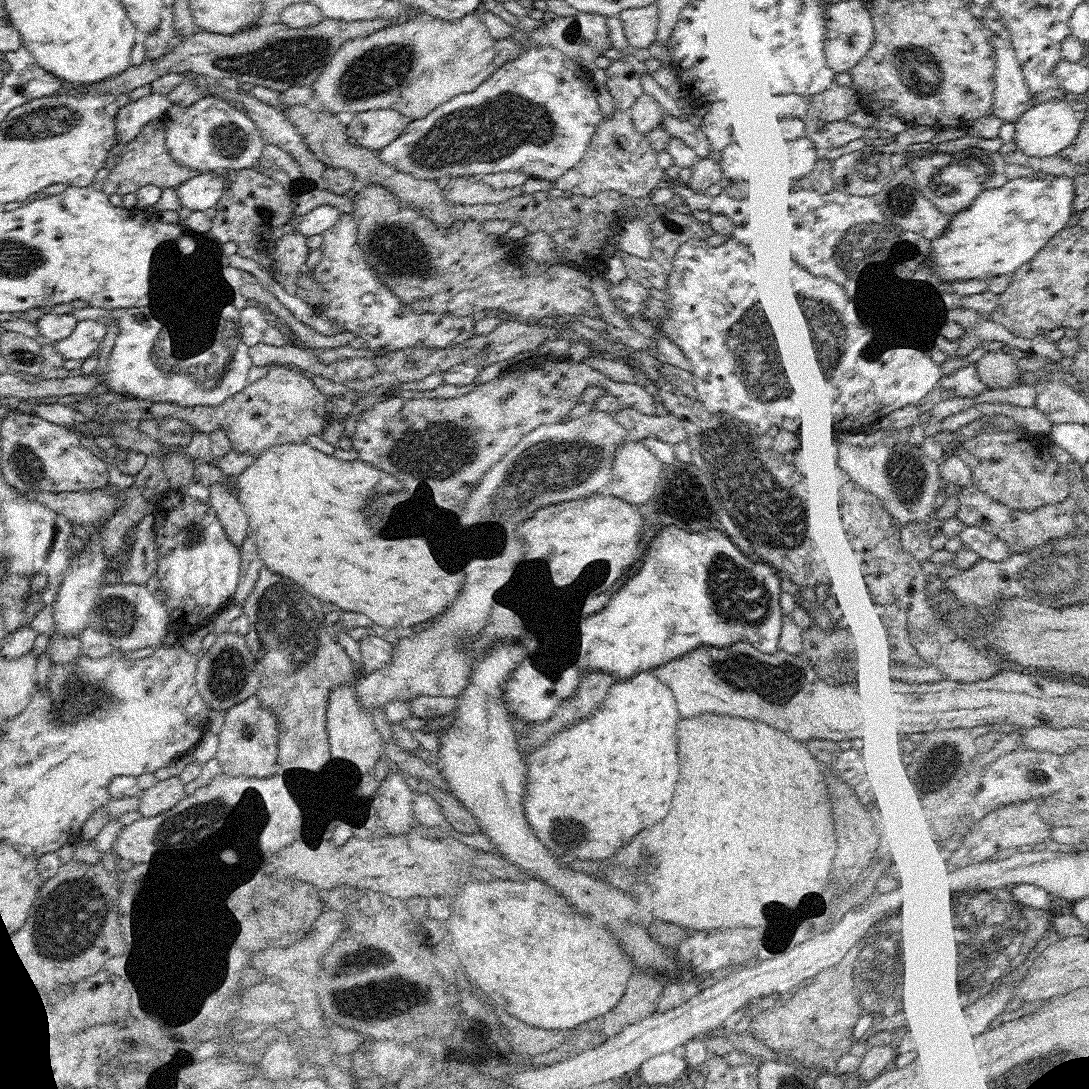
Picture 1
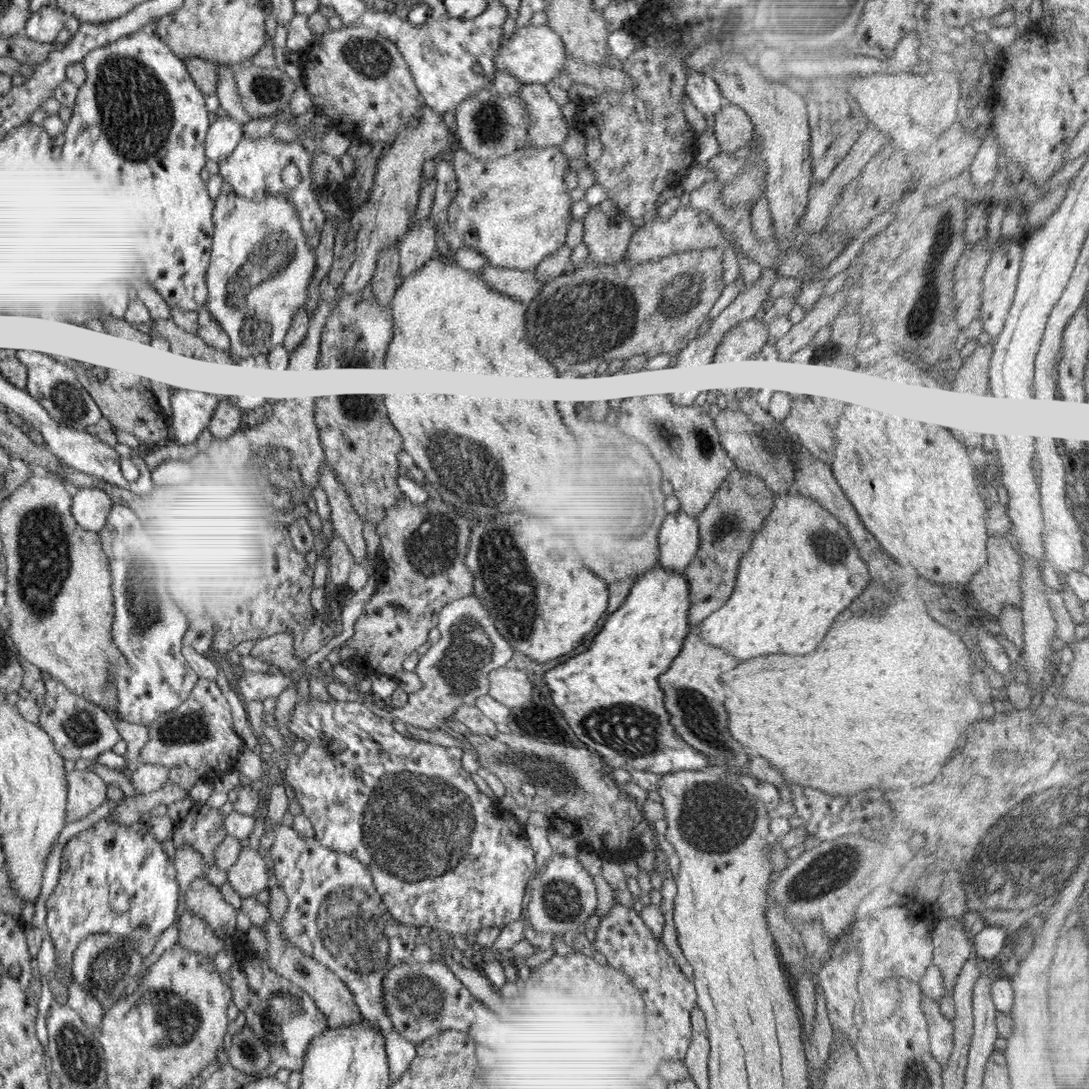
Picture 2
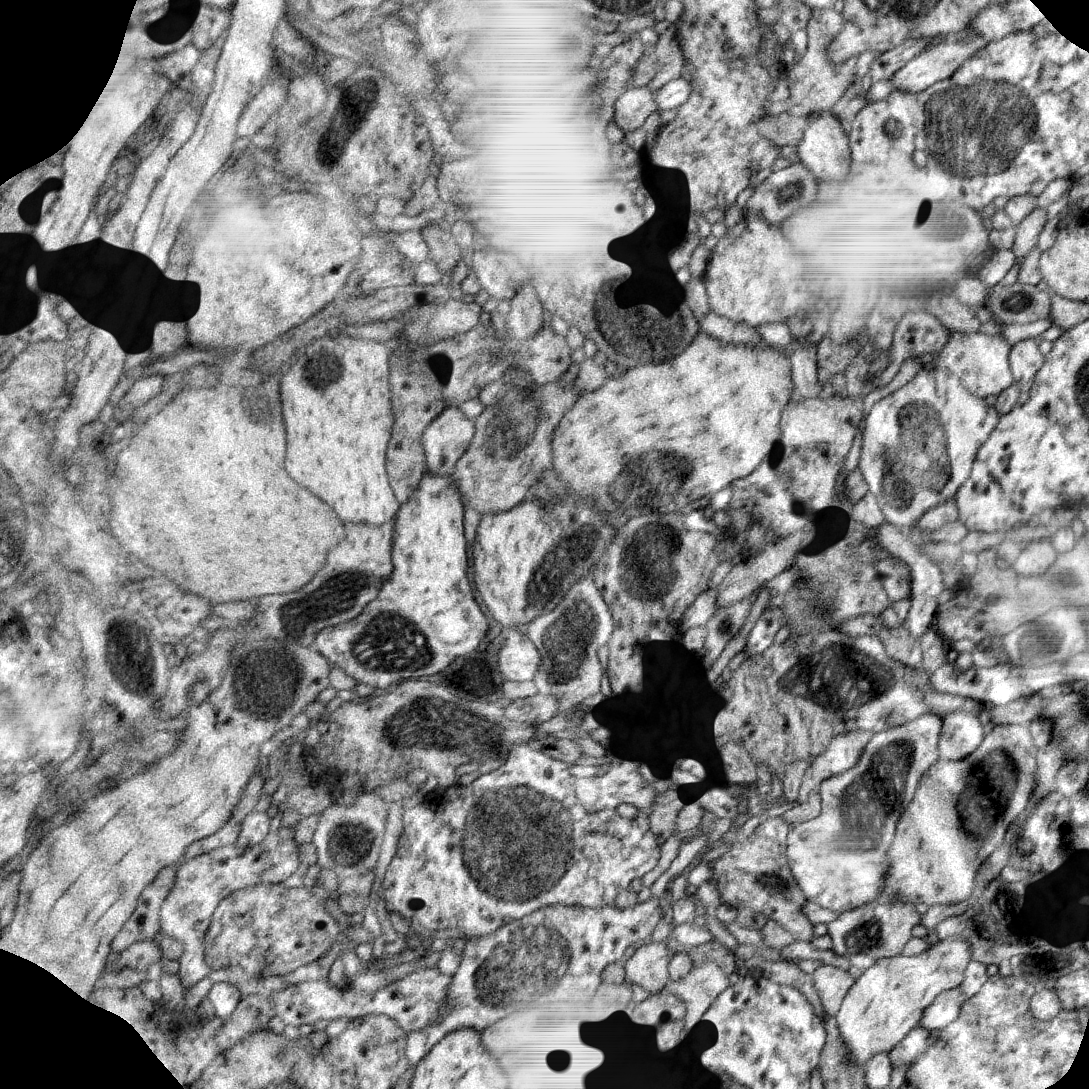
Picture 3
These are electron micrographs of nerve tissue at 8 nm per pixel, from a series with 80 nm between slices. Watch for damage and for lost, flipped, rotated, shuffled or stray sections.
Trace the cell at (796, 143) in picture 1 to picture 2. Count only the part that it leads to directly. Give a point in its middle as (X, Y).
(249, 874)

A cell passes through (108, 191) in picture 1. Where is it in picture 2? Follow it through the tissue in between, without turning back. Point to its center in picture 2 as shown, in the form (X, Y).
(119, 384)

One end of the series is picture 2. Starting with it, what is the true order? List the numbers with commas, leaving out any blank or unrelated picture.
2, 3, 1

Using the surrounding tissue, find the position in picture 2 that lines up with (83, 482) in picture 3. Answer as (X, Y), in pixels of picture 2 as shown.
(988, 754)

